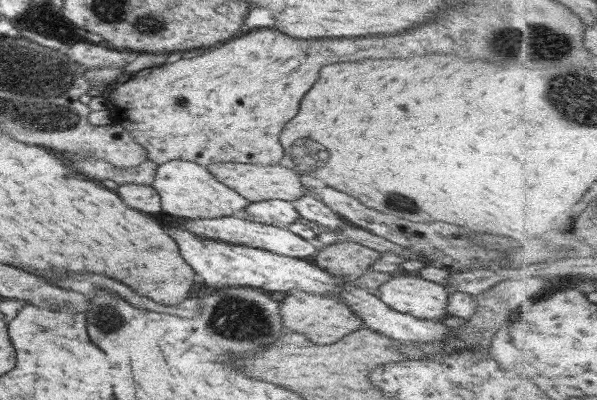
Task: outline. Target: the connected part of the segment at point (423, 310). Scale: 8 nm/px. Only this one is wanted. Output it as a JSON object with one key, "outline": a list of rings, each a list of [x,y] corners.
{"outline":[[[416,274],[393,276],[378,287],[379,299],[391,309],[423,320],[447,317],[450,291]]]}

